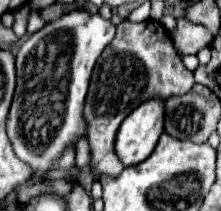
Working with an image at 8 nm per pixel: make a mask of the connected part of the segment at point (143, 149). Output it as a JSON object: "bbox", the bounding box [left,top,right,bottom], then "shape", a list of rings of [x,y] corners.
{"bbox":[116,97,164,165],"shape":[[[154,97],[140,103],[120,125],[116,153],[124,165],[144,161],[164,133],[164,99]]]}

